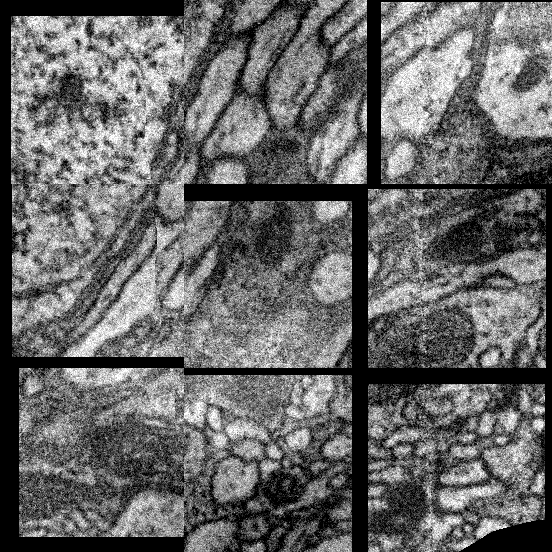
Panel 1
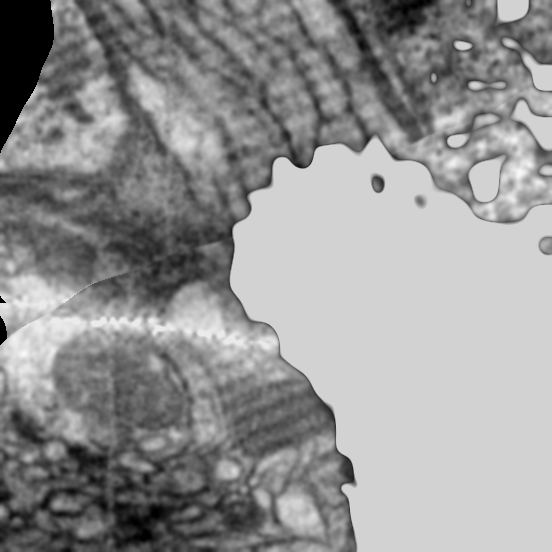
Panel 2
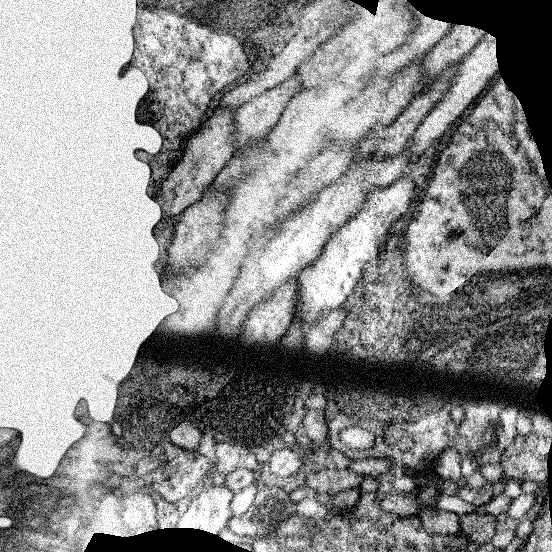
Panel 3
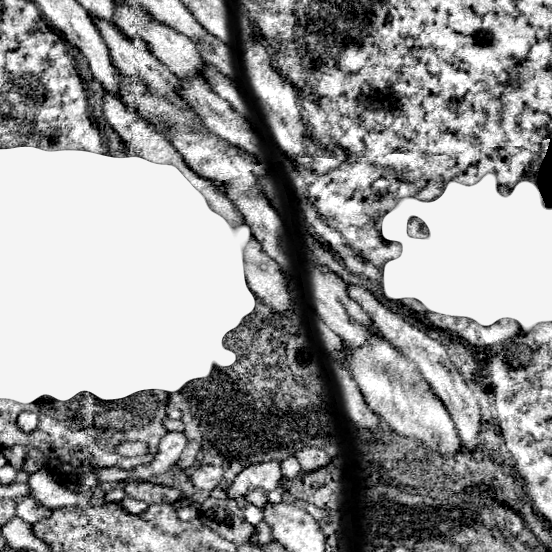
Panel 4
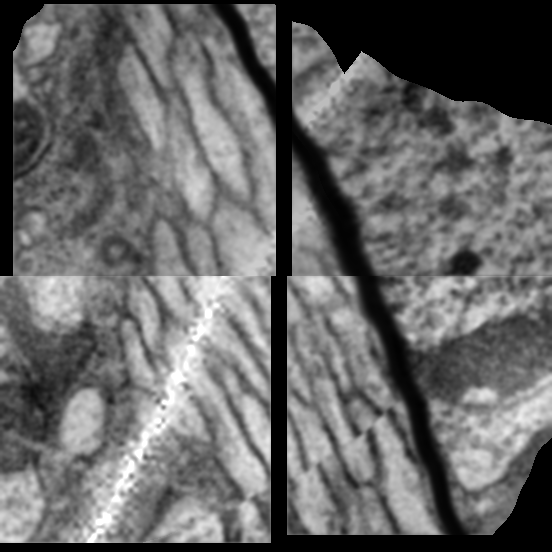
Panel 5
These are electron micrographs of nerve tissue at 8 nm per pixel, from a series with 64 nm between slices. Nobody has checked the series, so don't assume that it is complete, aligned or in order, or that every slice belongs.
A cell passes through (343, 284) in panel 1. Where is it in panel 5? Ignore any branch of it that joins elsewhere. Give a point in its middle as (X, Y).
(79, 430)

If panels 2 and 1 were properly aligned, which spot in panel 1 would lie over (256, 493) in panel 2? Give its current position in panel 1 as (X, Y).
(274, 467)

